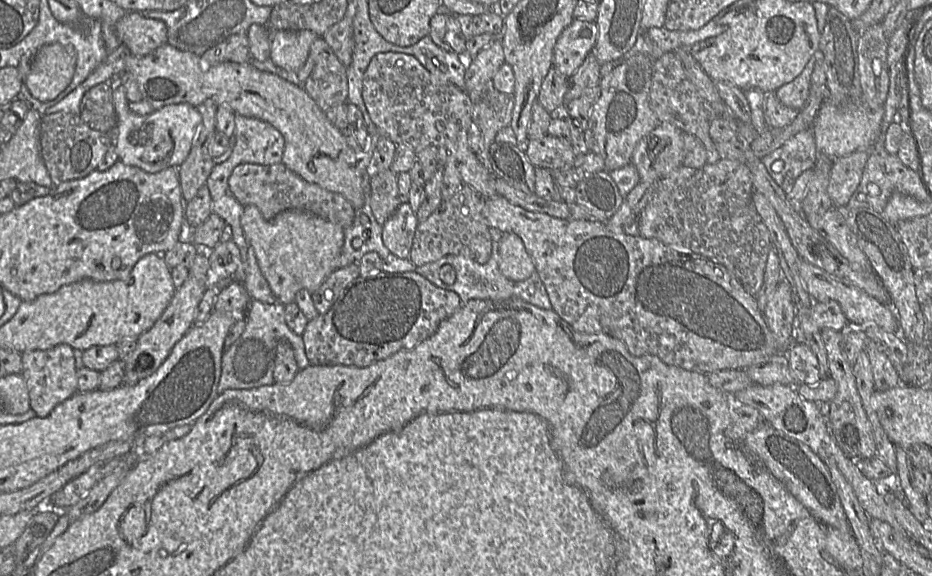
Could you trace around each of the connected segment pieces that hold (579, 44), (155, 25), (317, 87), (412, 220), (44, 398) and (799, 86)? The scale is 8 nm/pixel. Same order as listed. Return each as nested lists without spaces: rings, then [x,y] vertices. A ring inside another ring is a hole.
[[[574,19],[557,39],[553,66],[565,77],[570,77],[593,50],[597,37],[596,21]]]
[[[127,12],[116,23],[115,32],[134,56],[145,56],[167,43],[165,23],[145,18],[140,12]]]
[[[322,37],[311,44],[309,57],[313,59],[314,67],[303,84],[309,96],[324,111],[335,104],[347,102],[346,67]]]
[[[401,202],[394,214],[382,225],[382,240],[390,253],[409,259],[418,224],[416,212],[410,204]]]
[[[58,344],[46,350],[27,350],[22,353],[22,371],[29,392],[30,409],[36,416],[46,417],[60,403],[78,392],[77,370],[73,348]]]
[[[813,55],[803,71],[795,79],[774,91],[782,104],[798,111],[803,108],[810,94],[811,75],[815,64],[816,58]]]

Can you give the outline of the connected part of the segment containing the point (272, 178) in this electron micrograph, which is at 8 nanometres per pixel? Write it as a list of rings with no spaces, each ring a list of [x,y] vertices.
[[[281,162],[272,165],[240,164],[233,169],[228,186],[242,206],[255,205],[267,220],[273,219],[283,211],[298,209],[345,228],[353,223],[356,216],[356,209],[343,195],[304,180]]]

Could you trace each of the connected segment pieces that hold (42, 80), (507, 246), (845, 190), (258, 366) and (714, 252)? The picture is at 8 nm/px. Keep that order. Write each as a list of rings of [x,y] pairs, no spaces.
[[[59,43],[43,45],[33,57],[24,85],[36,99],[51,101],[69,86],[75,66],[73,46]]]
[[[502,233],[499,243],[499,270],[510,280],[523,281],[536,273],[523,241],[514,233]]]
[[[871,149],[856,151],[834,160],[830,172],[828,194],[833,208],[845,206],[858,188]]]
[[[251,299],[243,333],[222,355],[221,375],[217,385],[218,394],[228,389],[256,388],[275,383],[274,356],[281,339],[288,340],[292,345],[300,370],[311,365],[305,353],[302,336],[294,333],[285,321],[285,305],[280,302],[267,304]]]
[[[719,159],[700,168],[681,165],[657,183],[653,197],[638,215],[639,235],[724,265],[755,297],[772,244],[753,203],[753,192],[750,171],[739,161]]]

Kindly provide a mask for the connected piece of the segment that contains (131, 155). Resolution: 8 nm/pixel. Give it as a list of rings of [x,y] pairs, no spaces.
[[[122,84],[114,86],[112,98],[118,114],[113,147],[119,161],[148,173],[179,167],[185,161],[202,123],[202,116],[196,107],[188,103],[179,103],[166,105],[149,115],[138,115],[129,108]]]

